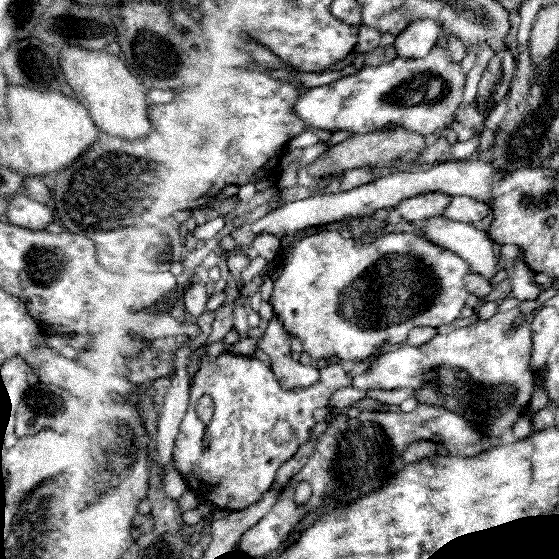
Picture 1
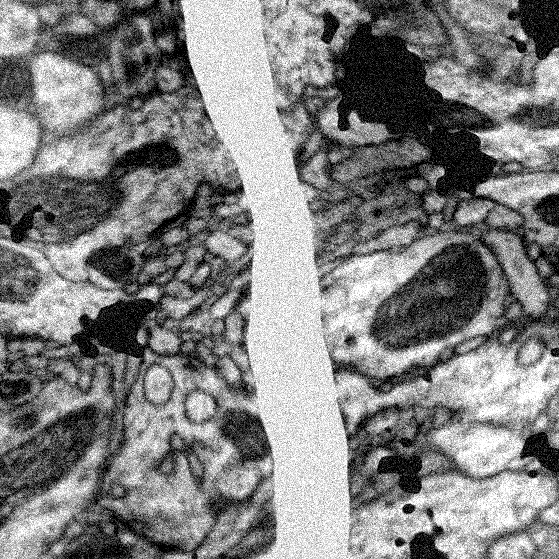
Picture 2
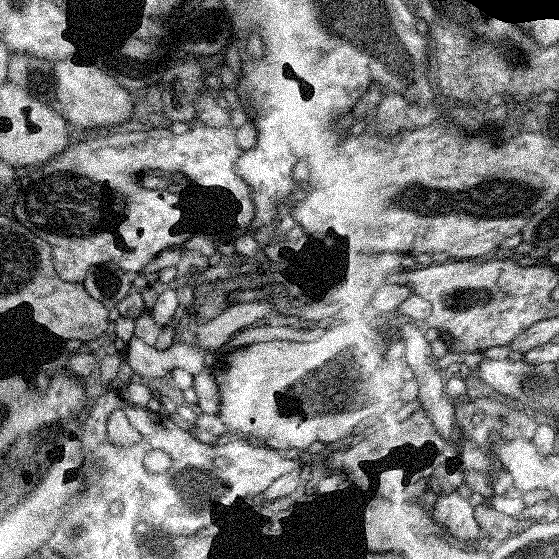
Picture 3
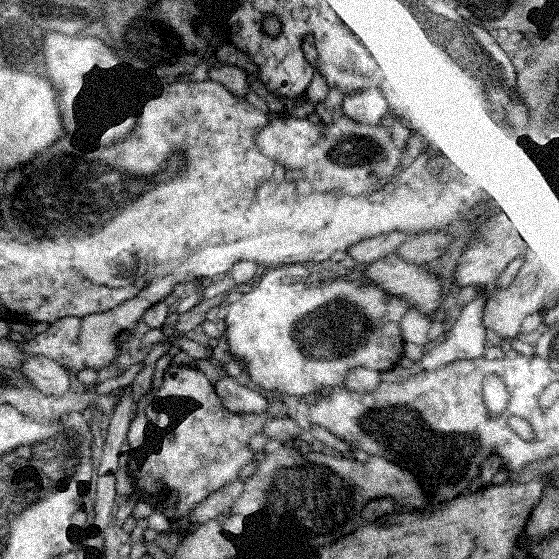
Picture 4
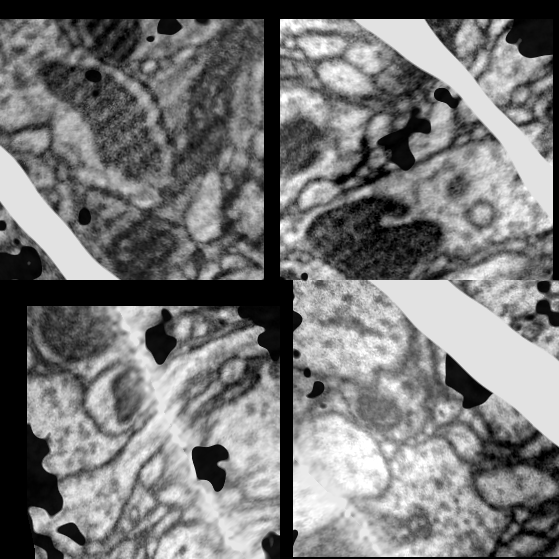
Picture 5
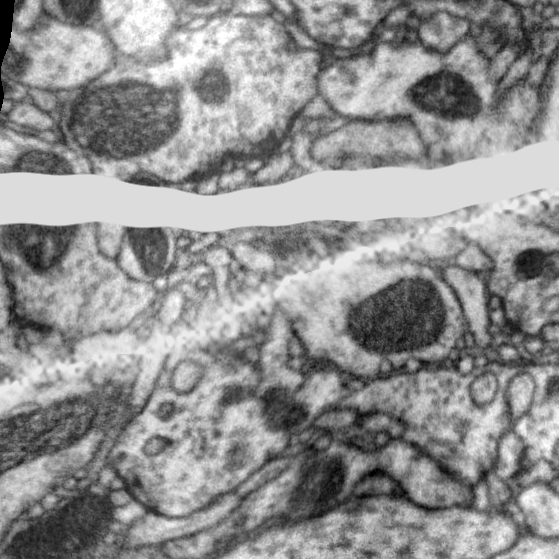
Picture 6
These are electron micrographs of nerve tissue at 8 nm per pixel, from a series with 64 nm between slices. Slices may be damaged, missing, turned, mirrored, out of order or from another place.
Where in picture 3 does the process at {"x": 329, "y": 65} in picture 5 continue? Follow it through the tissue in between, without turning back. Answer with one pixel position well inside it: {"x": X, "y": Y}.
{"x": 419, "y": 355}

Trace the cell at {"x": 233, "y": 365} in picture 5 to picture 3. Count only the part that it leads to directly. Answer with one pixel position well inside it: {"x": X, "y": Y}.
{"x": 186, "y": 297}

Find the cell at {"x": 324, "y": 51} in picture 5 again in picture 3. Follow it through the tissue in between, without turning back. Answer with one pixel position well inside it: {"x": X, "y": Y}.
{"x": 390, "y": 296}

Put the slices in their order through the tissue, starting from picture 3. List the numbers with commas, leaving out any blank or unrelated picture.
3, 2, 6, 1, 4, 5

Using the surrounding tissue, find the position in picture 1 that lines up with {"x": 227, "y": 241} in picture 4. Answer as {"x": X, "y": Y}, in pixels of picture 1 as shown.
{"x": 248, "y": 223}

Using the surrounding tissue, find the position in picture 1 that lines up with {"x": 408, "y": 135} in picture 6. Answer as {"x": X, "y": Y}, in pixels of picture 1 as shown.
{"x": 399, "y": 132}

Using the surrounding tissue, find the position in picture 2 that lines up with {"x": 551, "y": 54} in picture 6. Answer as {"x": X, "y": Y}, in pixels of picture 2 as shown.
{"x": 537, "y": 74}

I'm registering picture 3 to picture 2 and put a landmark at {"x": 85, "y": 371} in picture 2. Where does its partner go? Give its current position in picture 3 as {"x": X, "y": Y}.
{"x": 47, "y": 388}

